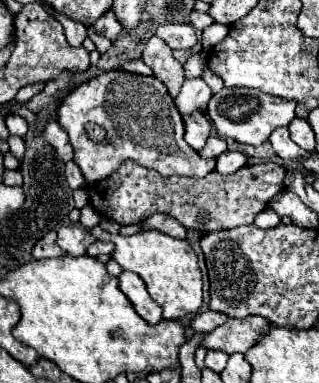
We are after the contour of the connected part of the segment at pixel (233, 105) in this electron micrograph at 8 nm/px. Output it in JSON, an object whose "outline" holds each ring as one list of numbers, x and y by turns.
{"outline":[[222,88,218,94,210,98,206,112,208,116,212,112,214,128,222,138,228,136,240,144,260,146,268,142,268,134,272,134,272,130,288,126,296,118,296,102,276,98,252,88]]}

